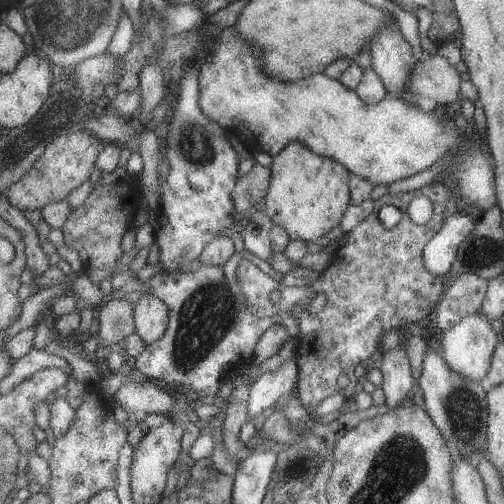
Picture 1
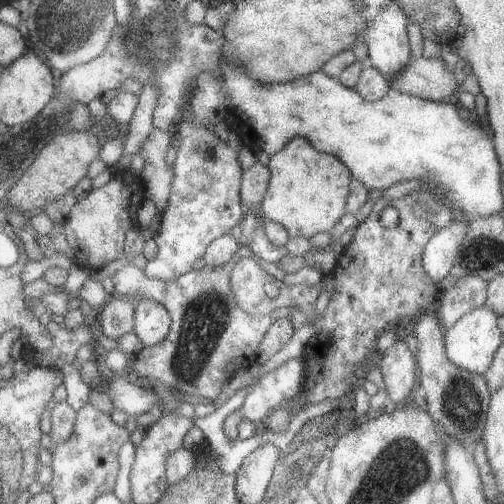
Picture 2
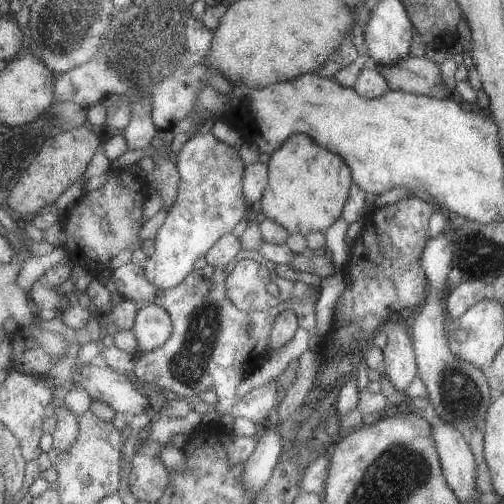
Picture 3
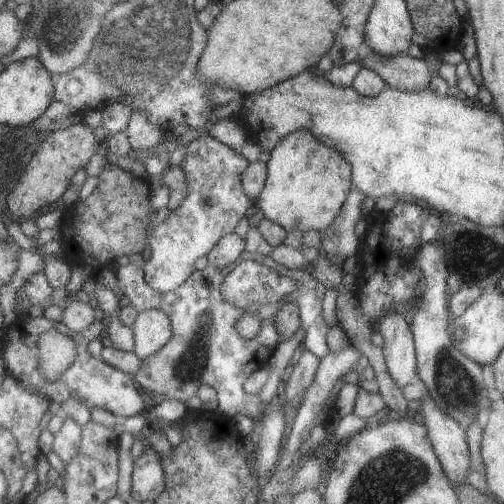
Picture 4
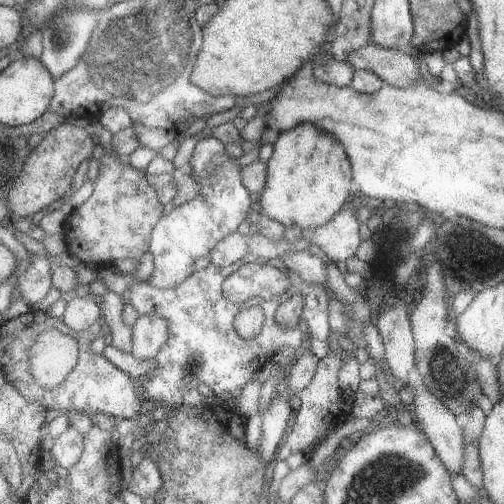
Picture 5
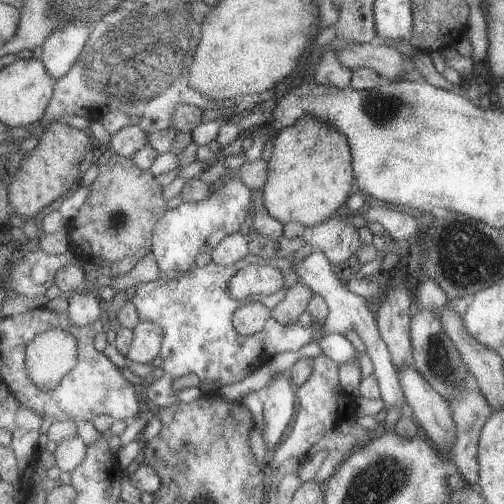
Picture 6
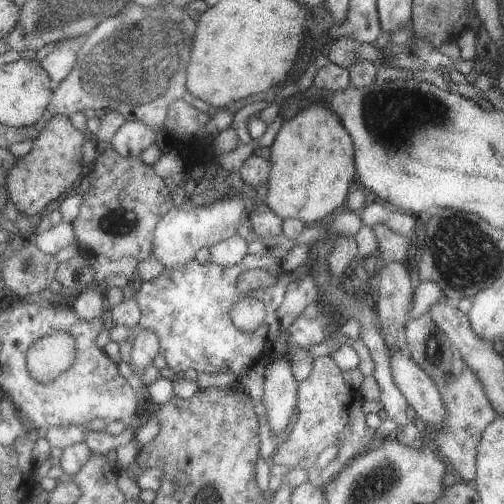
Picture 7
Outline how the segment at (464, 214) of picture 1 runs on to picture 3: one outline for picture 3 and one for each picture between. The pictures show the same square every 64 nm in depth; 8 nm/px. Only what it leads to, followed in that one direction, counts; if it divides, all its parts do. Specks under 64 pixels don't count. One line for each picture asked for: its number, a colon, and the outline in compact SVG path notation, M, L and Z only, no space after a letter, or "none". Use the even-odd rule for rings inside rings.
2: M459 218L459 222L449 222L445 228L435 232L423 248L421 266L425 274L433 280L435 288L441 288L449 276L449 268L453 264L457 246L463 238L463 232L467 232L467 222L469 220L465 218Z
3: M439 234L437 238L431 238L419 258L419 264L425 272L427 280L427 294L423 304L413 314L413 326L409 330L415 350L415 362L417 362L417 376L427 388L427 400L433 412L443 420L451 422L469 442L471 432L475 430L477 422L485 418L485 412L491 404L489 398L489 384L483 374L483 370L475 368L469 362L463 362L459 356L455 356L449 348L447 338L447 312L445 312L445 278L451 264L451 234Z

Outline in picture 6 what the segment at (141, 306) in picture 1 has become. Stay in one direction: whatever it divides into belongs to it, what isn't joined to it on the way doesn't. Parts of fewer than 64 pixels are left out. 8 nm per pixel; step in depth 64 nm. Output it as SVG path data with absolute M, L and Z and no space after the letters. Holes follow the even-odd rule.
M141 322L139 328L135 328L135 340L127 354L129 360L135 364L151 364L157 356L161 356L163 348L163 330L157 324Z

